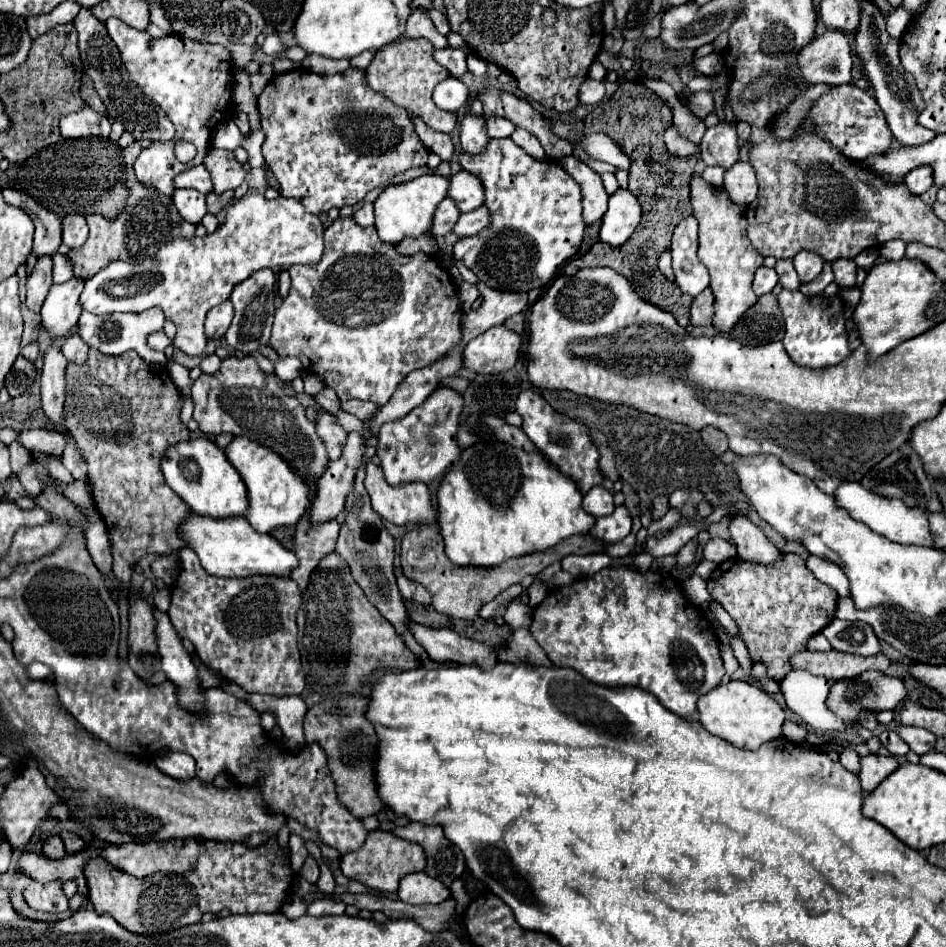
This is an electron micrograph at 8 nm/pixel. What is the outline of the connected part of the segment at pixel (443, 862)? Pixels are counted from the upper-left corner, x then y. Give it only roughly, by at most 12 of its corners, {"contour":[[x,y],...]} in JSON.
{"contour":[[384,811],[379,829],[425,849],[425,873],[445,887],[465,873],[461,851],[439,825],[399,827]]}

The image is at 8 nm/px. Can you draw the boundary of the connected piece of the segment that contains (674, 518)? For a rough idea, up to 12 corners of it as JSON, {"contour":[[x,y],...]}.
{"contour":[[670,508],[647,528],[647,536],[671,530],[681,519],[677,509]]}

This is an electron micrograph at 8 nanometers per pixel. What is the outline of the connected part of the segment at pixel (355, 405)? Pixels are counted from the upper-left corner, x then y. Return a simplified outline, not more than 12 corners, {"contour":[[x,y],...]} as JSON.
{"contour":[[345,401],[341,409],[369,421],[379,407],[369,401]]}

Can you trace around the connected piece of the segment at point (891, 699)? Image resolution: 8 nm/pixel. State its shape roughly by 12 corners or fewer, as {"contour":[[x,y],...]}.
{"contour":[[865,671],[837,681],[829,707],[841,719],[895,709],[901,679]]}

